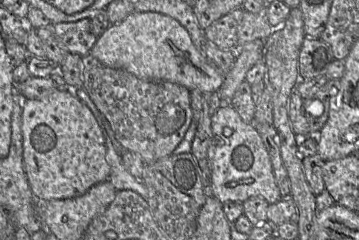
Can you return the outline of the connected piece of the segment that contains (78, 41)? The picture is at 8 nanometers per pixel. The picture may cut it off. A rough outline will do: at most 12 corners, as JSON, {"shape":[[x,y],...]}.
{"shape":[[91,19],[52,24],[68,53],[90,54],[98,37]]}

